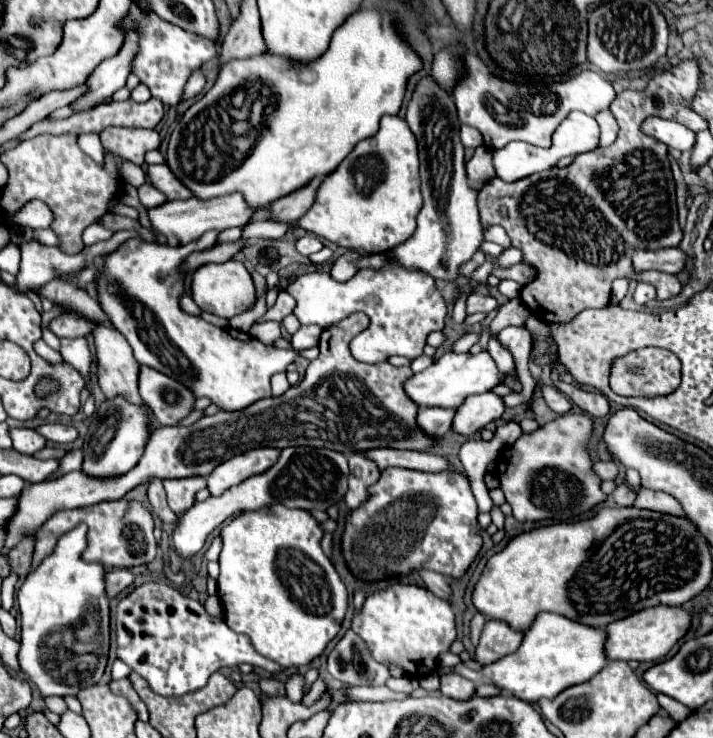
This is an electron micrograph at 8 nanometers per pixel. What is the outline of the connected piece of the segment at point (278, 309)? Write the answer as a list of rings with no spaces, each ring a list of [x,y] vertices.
[[[281,290],[274,307],[272,307],[264,317],[261,317],[256,322],[261,323],[269,320],[282,321],[288,313],[294,311],[294,305],[296,305],[296,303],[294,303],[292,296],[286,290]]]

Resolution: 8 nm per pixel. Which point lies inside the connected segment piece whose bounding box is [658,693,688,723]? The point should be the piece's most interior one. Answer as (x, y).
(677, 711)

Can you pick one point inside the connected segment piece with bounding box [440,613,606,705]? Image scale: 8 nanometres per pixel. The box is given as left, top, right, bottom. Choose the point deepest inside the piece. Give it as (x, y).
(556, 654)

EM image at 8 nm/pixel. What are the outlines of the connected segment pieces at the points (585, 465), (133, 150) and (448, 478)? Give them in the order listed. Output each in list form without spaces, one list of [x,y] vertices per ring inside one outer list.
[[[566,413],[554,421],[522,435],[496,463],[500,489],[512,505],[514,519],[520,523],[554,521],[574,523],[580,515],[606,501],[600,485],[602,479],[592,471],[588,441],[592,437],[592,417],[586,413]]]
[[[108,127],[100,133],[102,145],[116,155],[142,165],[144,163],[144,153],[150,149],[158,149],[160,145],[160,135],[154,129],[116,129]]]
[[[388,467],[382,471],[380,481],[370,487],[370,499],[356,511],[350,511],[348,515],[348,523],[342,535],[344,557],[350,569],[354,571],[354,575],[368,581],[384,579],[386,575],[408,573],[410,569],[418,571],[420,567],[428,567],[438,573],[460,577],[470,567],[470,563],[474,561],[474,557],[482,547],[482,539],[476,527],[478,525],[476,515],[478,515],[478,507],[466,475],[454,469],[426,473],[414,469]]]

